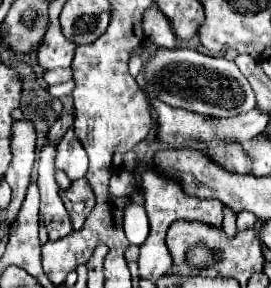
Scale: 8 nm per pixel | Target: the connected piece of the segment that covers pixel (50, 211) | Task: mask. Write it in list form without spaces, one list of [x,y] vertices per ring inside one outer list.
[[[45,141],[39,149],[39,193],[41,193],[41,213],[45,217],[45,227],[49,231],[49,239],[63,239],[73,231],[69,213],[61,201],[59,185],[55,183],[55,155],[57,141]]]

